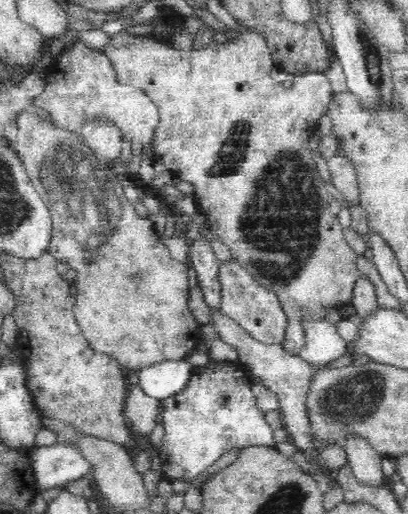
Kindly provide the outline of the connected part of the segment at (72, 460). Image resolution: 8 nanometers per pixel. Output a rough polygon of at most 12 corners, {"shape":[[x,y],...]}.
{"shape":[[64,441],[33,445],[36,493],[55,493],[91,471]]}

